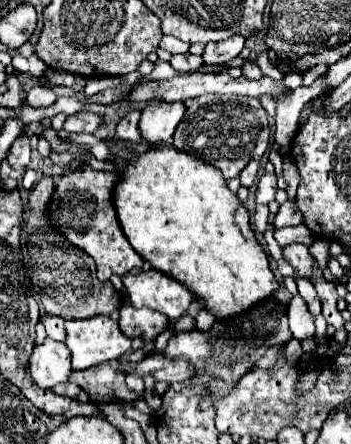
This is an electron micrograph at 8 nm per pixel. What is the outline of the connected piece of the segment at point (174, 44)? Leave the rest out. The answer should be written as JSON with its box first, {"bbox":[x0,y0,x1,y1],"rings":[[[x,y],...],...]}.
{"bbox":[159,35,189,53],"rings":[[[163,35],[163,39],[161,39],[161,45],[159,45],[161,49],[165,49],[165,51],[169,51],[169,53],[187,53],[189,51],[189,45],[187,43],[183,43],[183,41],[179,41],[177,37],[171,37],[171,35]]]}

